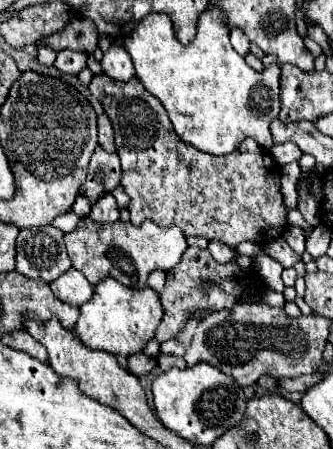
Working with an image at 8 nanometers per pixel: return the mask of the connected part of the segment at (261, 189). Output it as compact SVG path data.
M104 73L94 75L88 85L90 93L100 99L106 115L114 125L116 135L116 153L122 161L122 187L130 197L130 221L134 225L144 223L146 219L154 221L160 227L178 225L182 233L206 237L208 241L220 241L232 249L236 249L242 241L256 241L260 245L266 239L276 239L286 229L286 207L282 203L280 193L280 167L272 163L270 153L256 145L256 141L248 139L240 149L234 149L228 157L216 157L208 153L200 153L200 149L192 149L180 141L172 129L172 121L168 121L168 113L156 97L152 97L144 85L134 77L130 81L116 81Z

